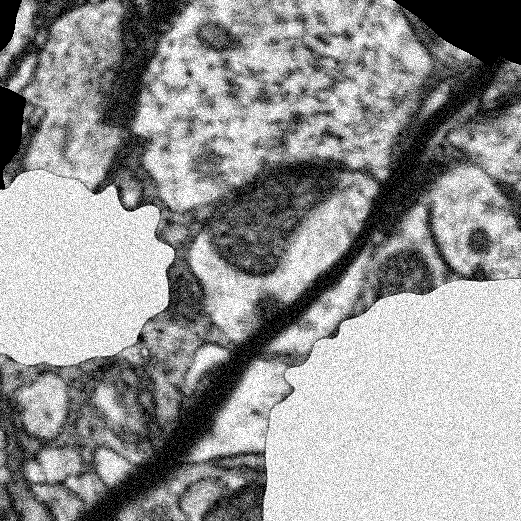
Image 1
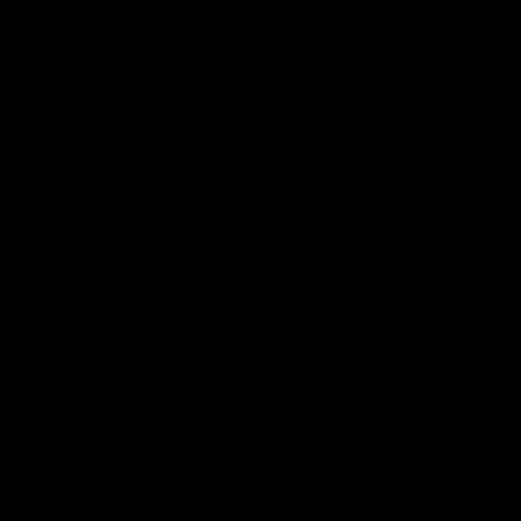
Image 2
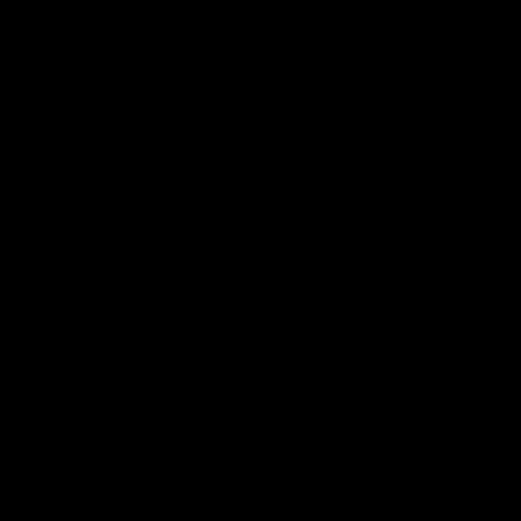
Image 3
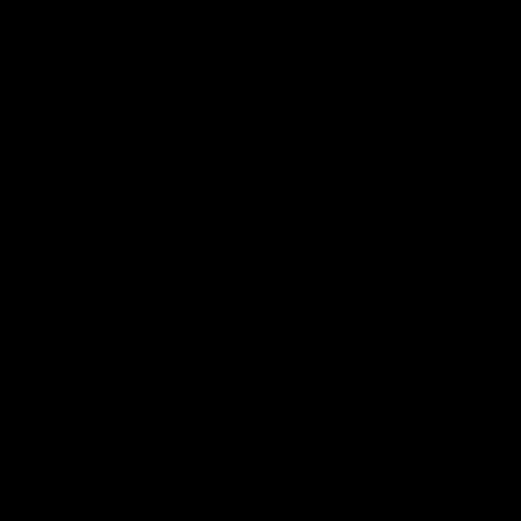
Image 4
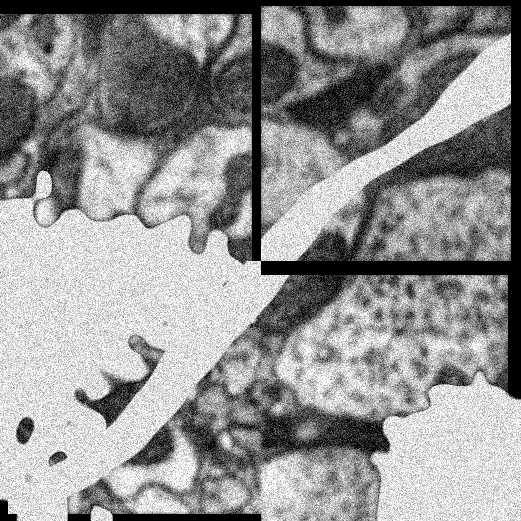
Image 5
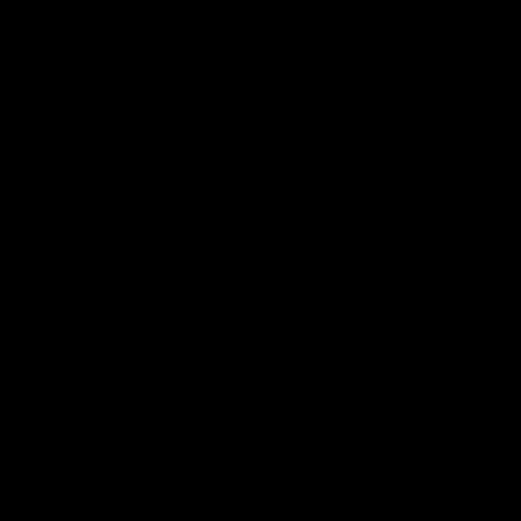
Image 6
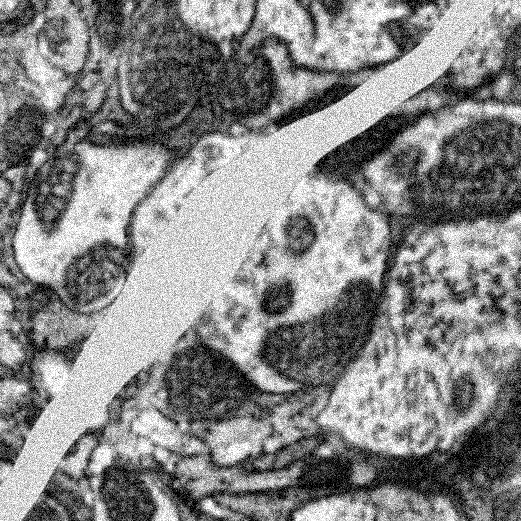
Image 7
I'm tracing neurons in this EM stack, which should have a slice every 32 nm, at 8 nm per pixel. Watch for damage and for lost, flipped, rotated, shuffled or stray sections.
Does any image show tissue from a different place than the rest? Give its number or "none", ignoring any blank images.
none

